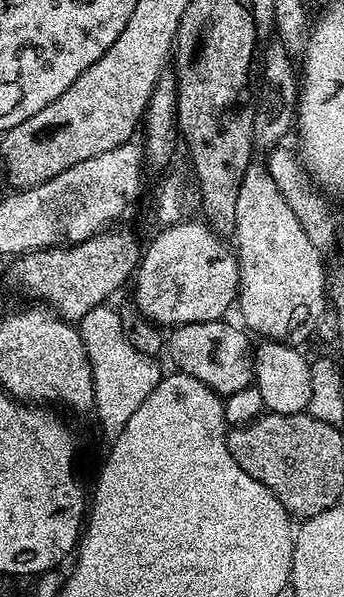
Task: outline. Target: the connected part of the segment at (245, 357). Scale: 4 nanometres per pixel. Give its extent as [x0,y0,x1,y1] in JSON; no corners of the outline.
[165,321,253,397]

